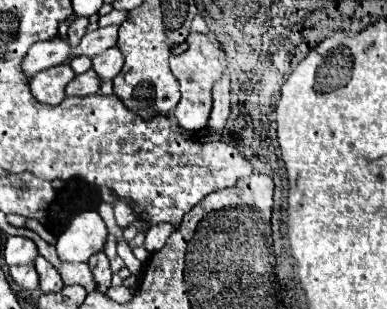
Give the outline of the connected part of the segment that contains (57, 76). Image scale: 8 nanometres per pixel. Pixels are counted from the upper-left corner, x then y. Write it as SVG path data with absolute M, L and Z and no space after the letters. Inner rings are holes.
M69 64L41 70L31 78L31 94L43 104L57 106L65 98L65 86L73 78L75 78L75 72L71 70Z

